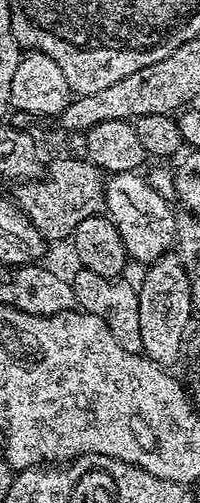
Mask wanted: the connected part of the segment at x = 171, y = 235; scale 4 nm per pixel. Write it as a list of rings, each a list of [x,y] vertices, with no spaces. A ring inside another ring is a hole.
[[[138,172],[112,174],[105,184],[105,208],[124,242],[126,254],[142,263],[150,263],[166,254],[176,244],[177,218],[168,198],[158,193]]]

